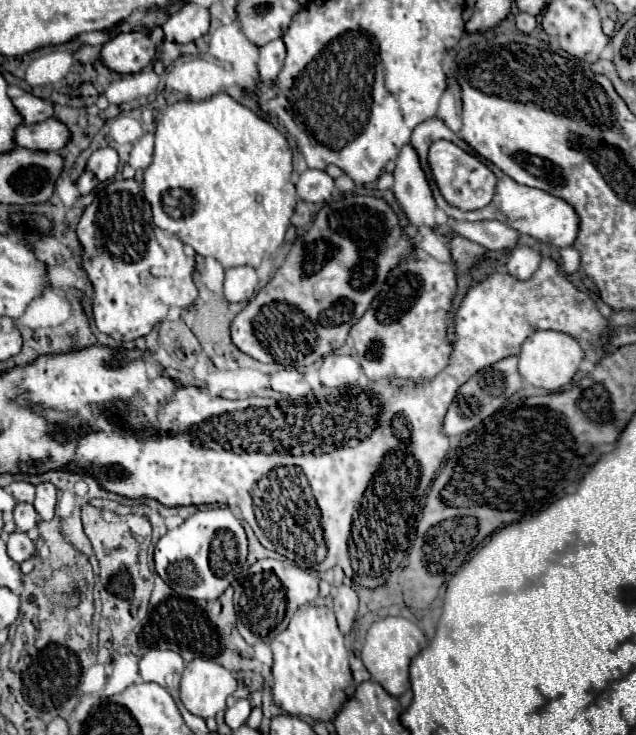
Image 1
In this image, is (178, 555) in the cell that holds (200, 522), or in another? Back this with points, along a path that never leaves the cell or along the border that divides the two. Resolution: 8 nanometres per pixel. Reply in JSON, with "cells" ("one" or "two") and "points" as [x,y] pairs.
{"cells":"one","points":[[191,536]]}

